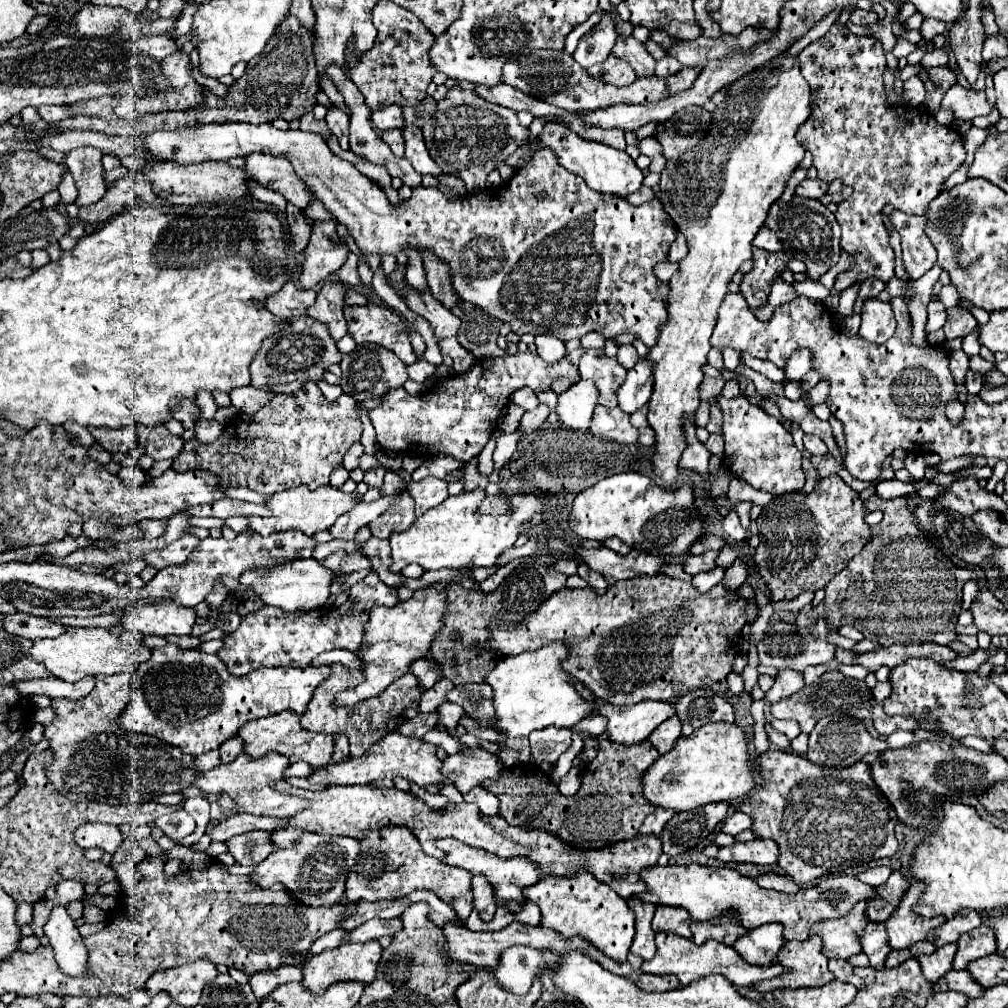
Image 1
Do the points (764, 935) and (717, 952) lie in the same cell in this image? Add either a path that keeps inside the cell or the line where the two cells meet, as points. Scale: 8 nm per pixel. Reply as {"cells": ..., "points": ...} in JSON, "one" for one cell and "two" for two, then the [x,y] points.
{"cells":"two","points":[[733,946],[736,953],[741,955],[742,959],[750,965],[768,966],[775,964]]}

